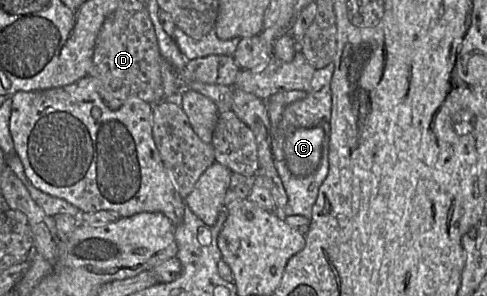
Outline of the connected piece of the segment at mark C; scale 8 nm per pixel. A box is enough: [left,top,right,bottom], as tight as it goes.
[273,63,334,219]

